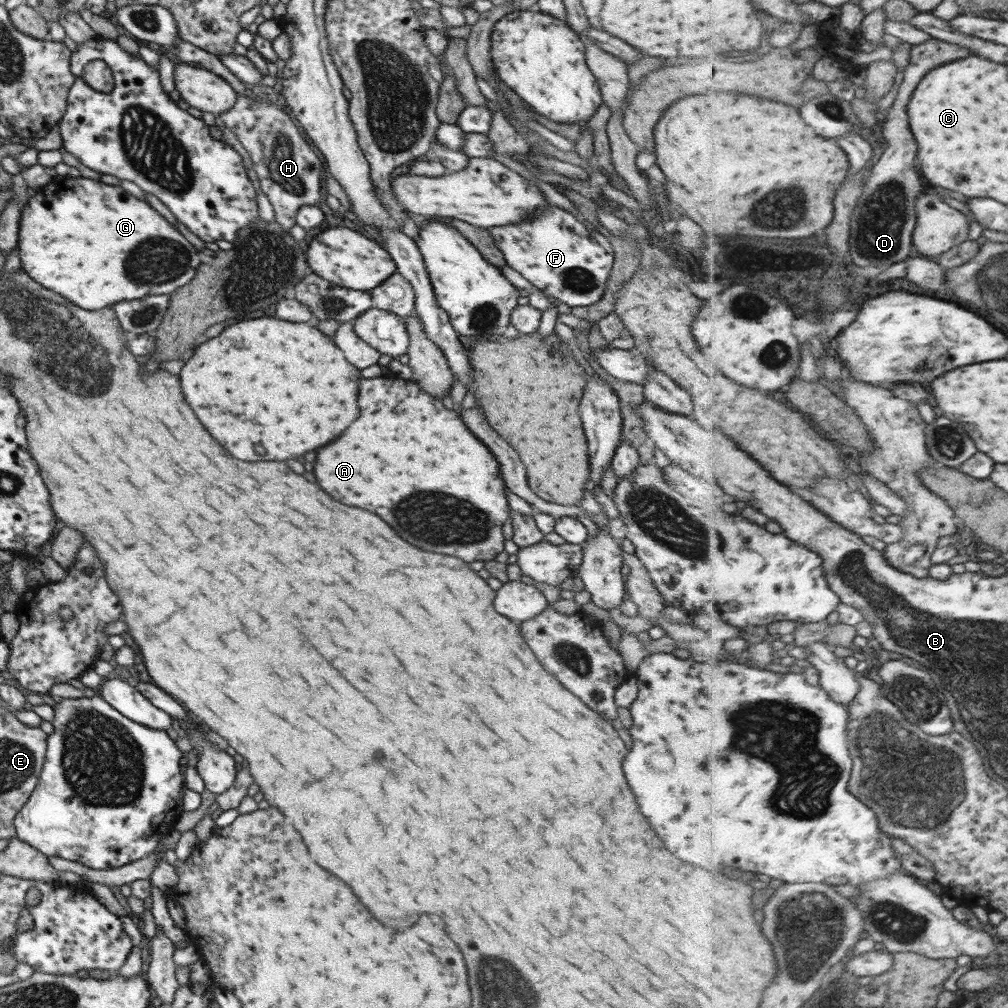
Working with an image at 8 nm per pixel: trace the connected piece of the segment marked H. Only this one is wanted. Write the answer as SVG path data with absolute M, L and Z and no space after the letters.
M252 88L252 92L256 94L255 98L238 95L231 109L219 115L224 124L236 134L242 146L250 155L254 163L252 169L258 175L261 190L273 206L276 222L279 222L284 230L290 231L292 226L297 224L296 213L298 209L301 206L316 205L320 200L324 164L316 156L316 152L310 148L310 144L304 140L302 132L300 132L294 120L284 111L285 107L280 102L280 98L264 88Z

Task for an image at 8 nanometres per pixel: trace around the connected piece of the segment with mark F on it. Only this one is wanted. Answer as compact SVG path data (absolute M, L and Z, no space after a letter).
M548 206L538 218L506 226L488 229L494 243L504 255L506 264L520 272L526 280L544 291L551 298L563 303L564 307L590 306L598 302L605 292L608 277L613 265L613 248L609 239L601 233L588 230L570 212L556 206Z

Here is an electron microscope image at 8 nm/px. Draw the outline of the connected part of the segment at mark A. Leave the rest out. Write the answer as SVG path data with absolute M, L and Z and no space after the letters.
M398 376L362 380L358 398L358 420L352 422L334 444L318 450L314 464L318 486L346 506L364 508L378 514L406 542L422 550L456 556L466 563L493 560L504 551L502 525L510 519L511 512L506 498L507 489L498 476L496 460L492 454L488 454L488 448L464 426L464 422L452 410L448 410L441 399L420 390L416 382Z

